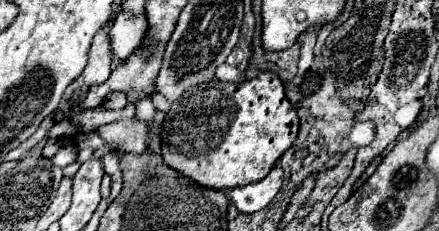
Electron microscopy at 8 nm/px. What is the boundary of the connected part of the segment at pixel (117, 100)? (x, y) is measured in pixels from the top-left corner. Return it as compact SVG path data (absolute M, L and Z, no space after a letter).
M110 93L106 99L104 99L104 109L110 109L110 111L118 111L126 105L126 95L124 93Z

